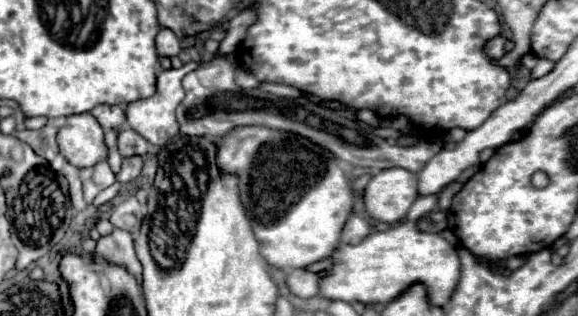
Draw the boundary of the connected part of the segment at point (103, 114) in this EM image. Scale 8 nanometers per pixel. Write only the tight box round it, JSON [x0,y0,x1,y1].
[91,105,127,129]

